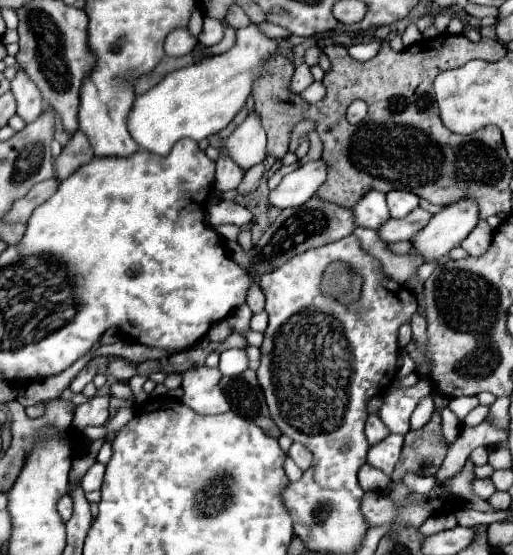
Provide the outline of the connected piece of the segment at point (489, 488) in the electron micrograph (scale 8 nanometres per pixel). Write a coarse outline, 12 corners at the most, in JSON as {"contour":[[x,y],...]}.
{"contour":[[475,479],[473,491],[483,500],[495,493],[491,479]]}

